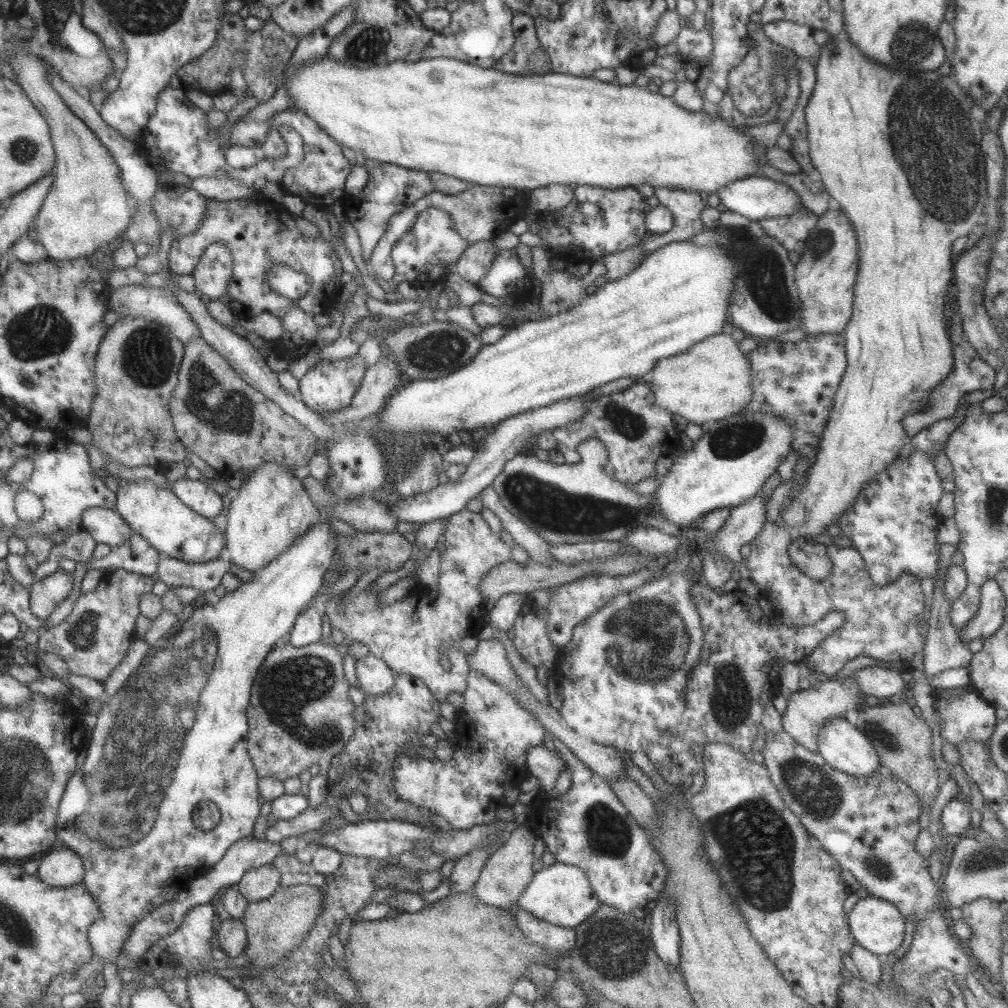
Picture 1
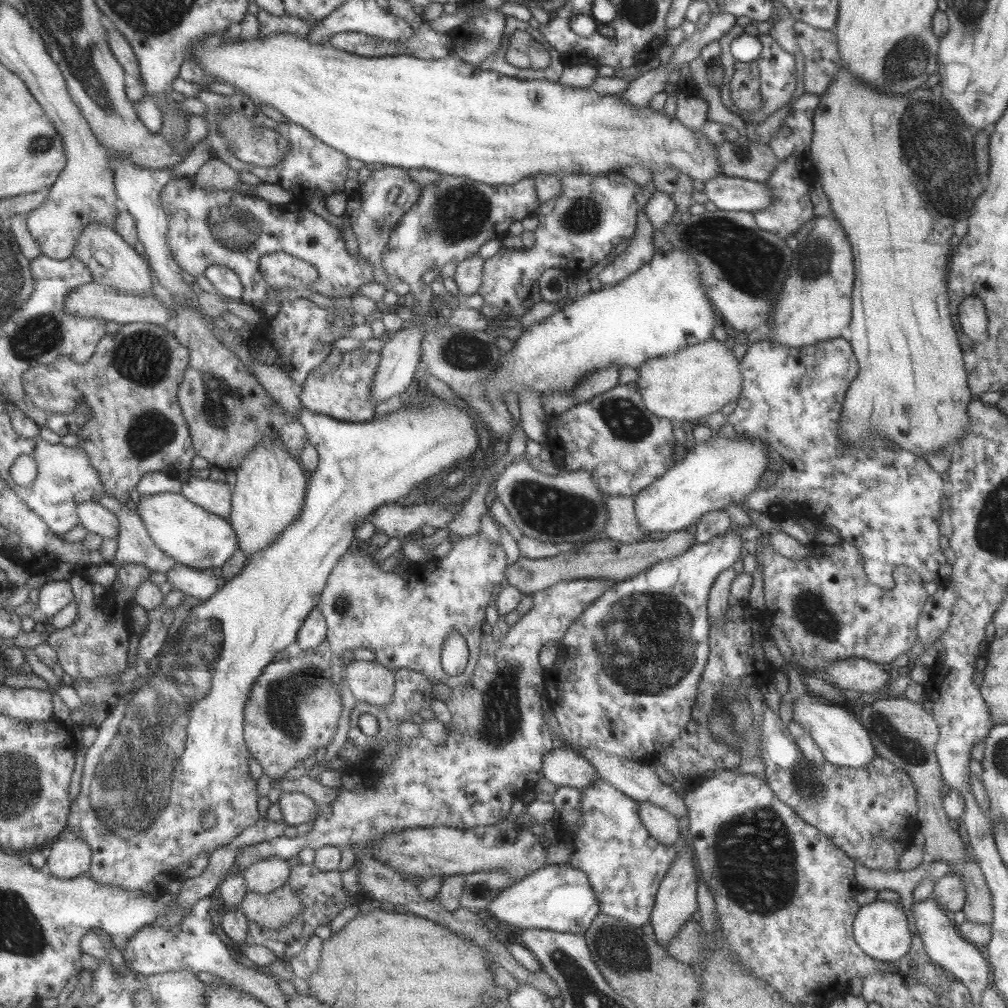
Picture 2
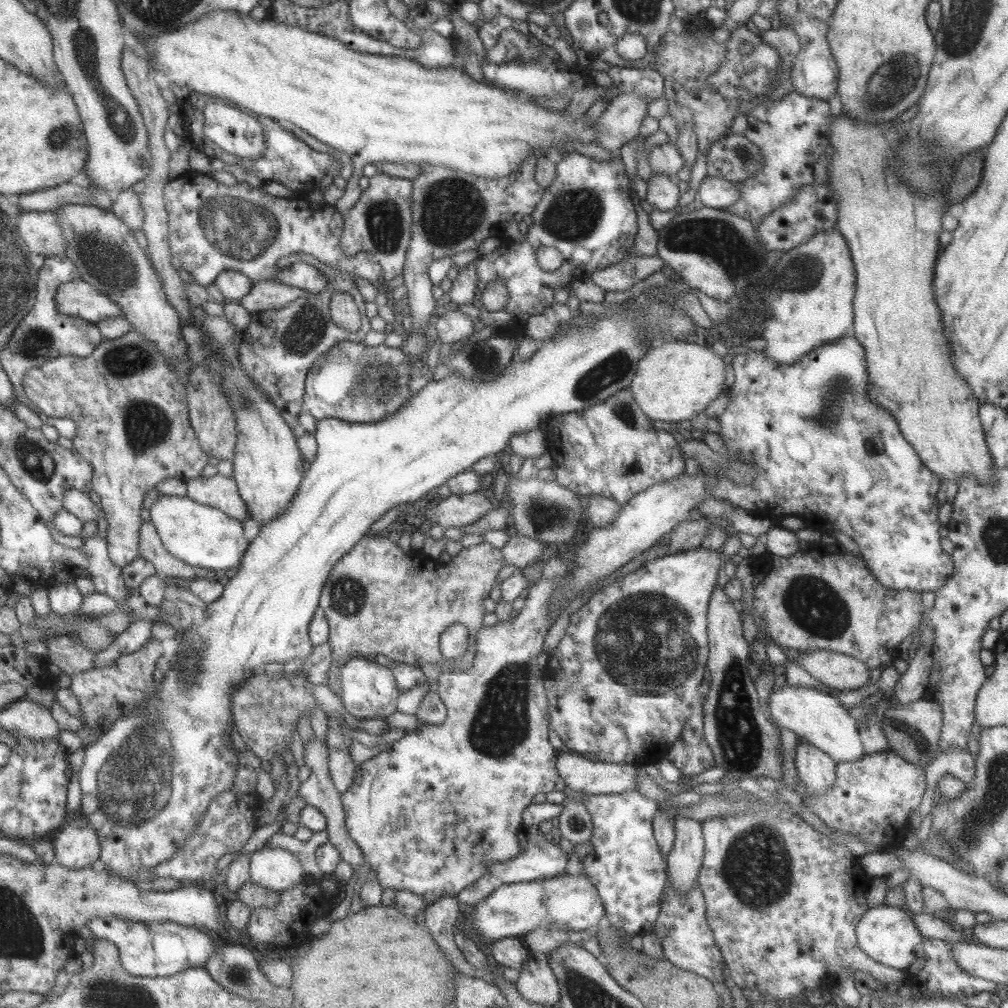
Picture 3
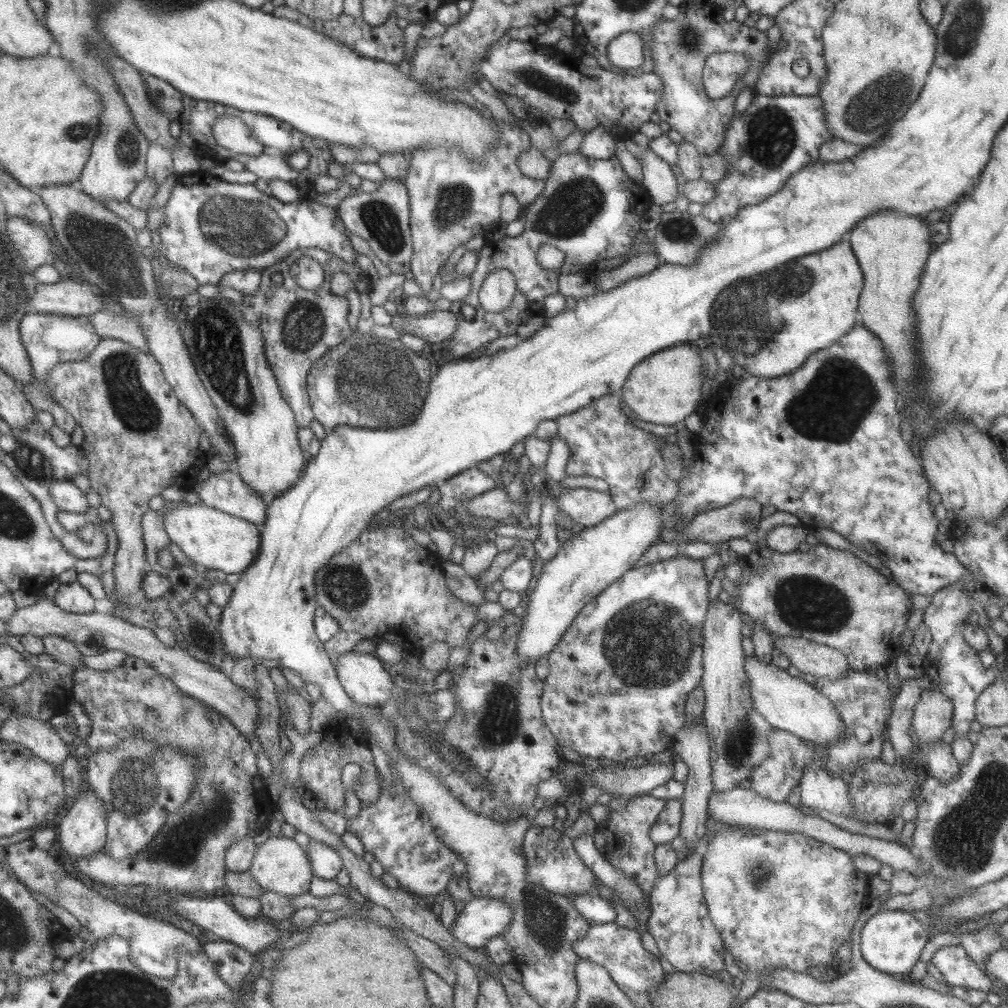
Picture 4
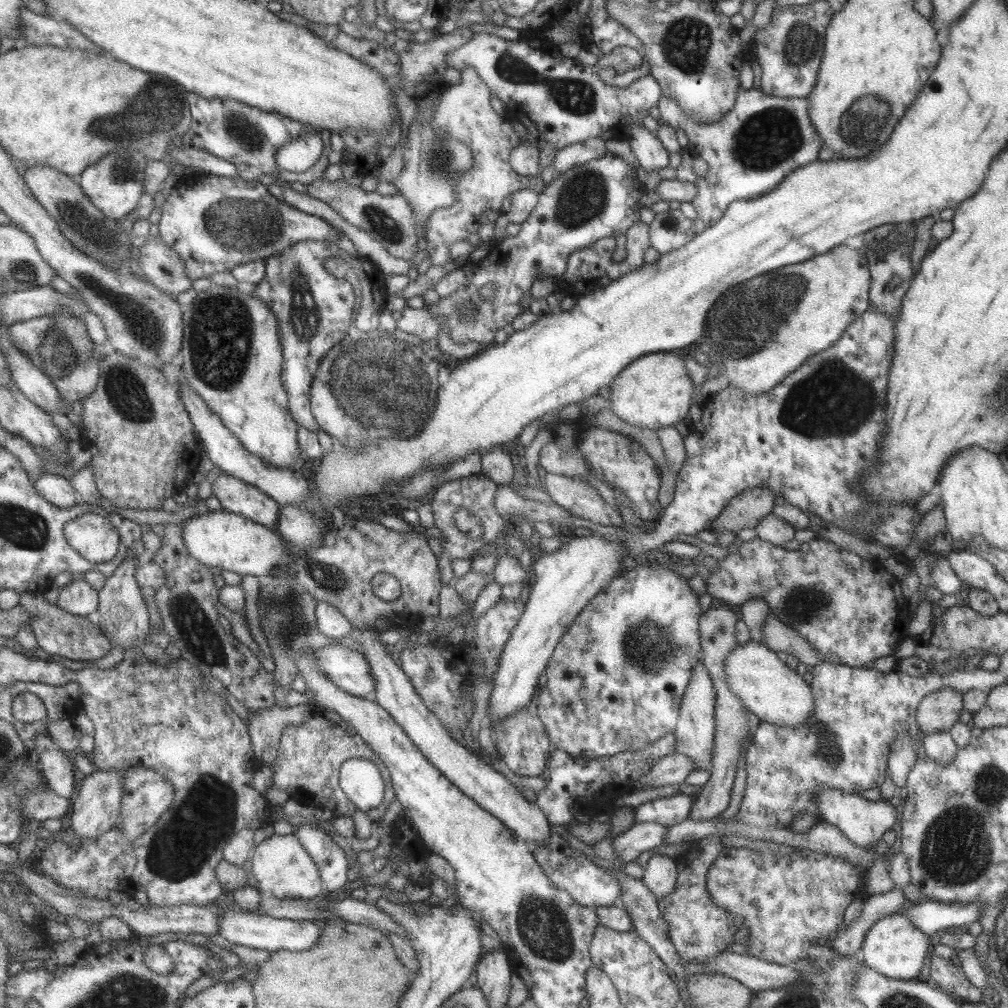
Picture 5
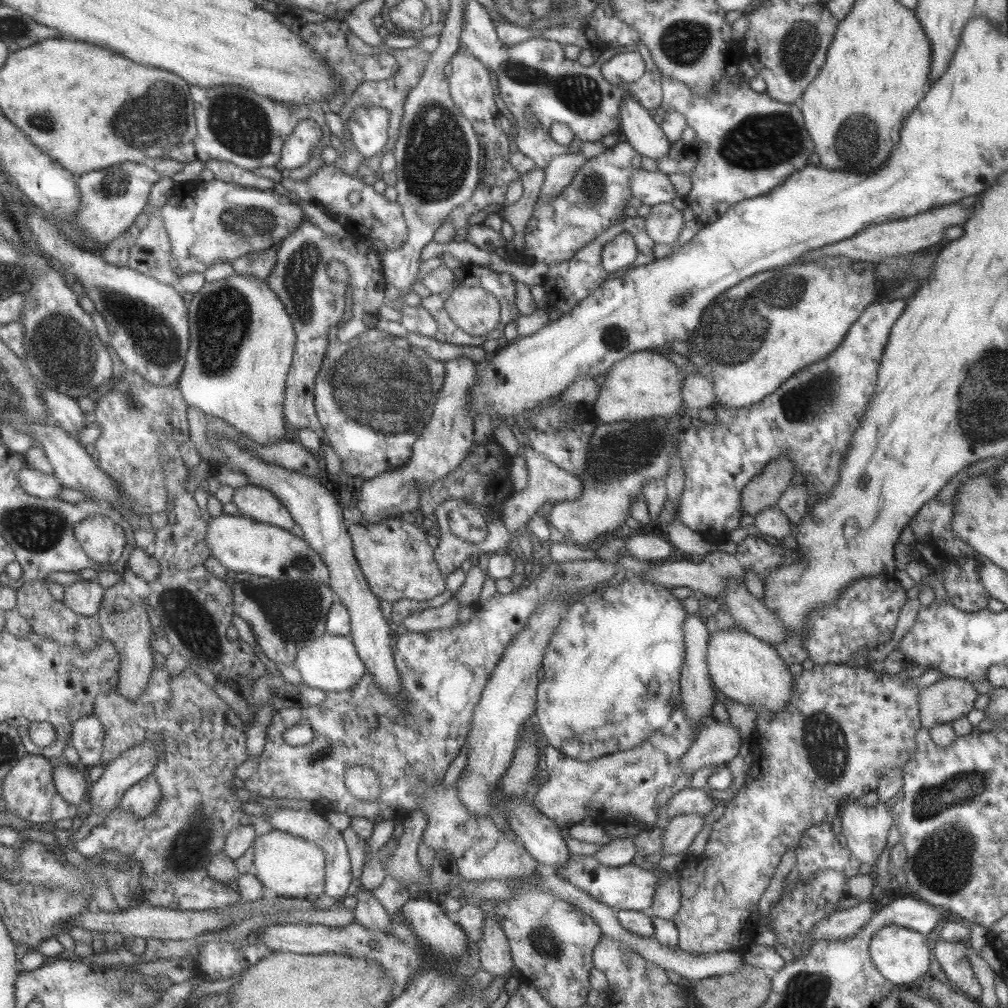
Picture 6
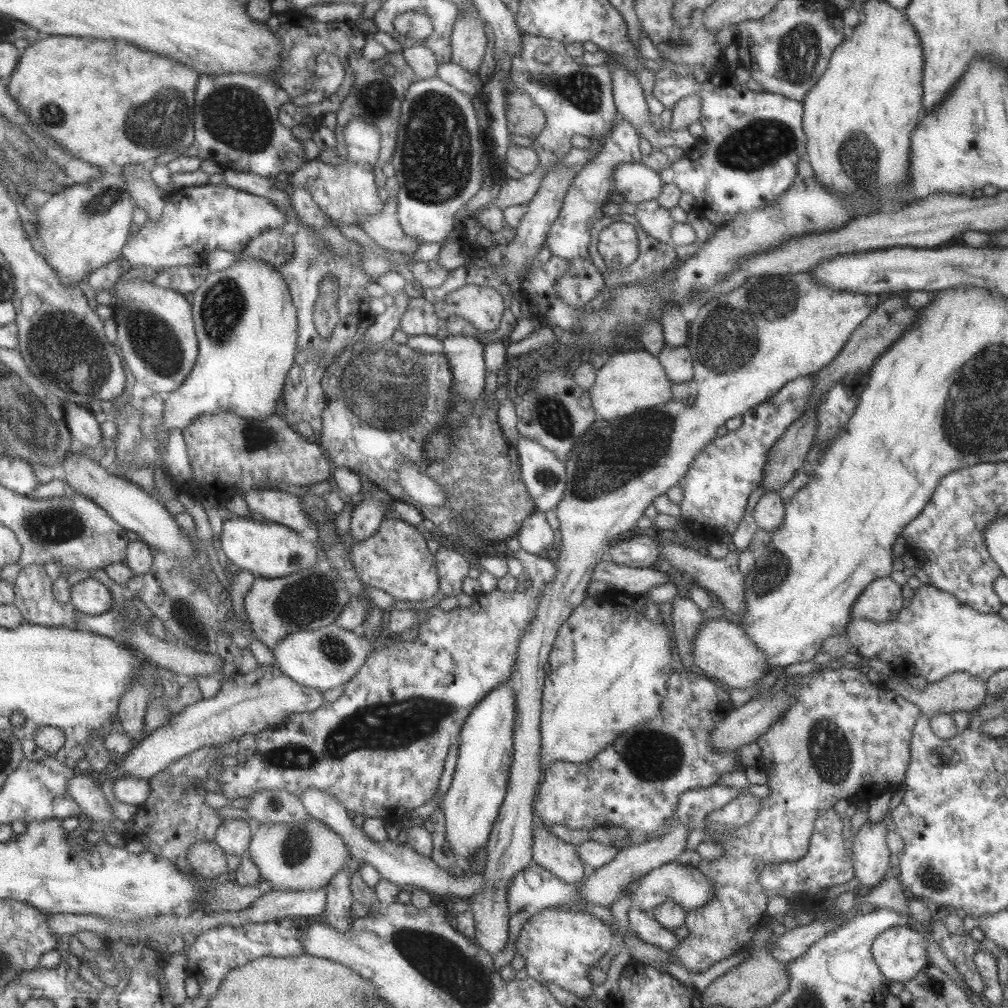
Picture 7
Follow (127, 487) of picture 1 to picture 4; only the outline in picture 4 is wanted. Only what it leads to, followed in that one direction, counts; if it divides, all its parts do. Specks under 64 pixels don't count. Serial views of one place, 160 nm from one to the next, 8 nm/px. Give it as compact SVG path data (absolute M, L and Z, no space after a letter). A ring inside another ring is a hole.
M181 503L181 506L163 512L163 529L169 541L202 570L221 570L225 574L241 572L253 564L261 548L261 536L255 525L203 504L183 506Z

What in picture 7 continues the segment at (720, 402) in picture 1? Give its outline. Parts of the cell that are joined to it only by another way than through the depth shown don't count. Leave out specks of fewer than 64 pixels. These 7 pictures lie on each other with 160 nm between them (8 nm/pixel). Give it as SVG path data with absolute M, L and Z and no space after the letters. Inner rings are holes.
M624 349L606 357L606 362L595 372L596 377L589 389L590 405L593 412L603 420L613 420L620 416L633 414L635 411L665 404L672 400L671 383L658 358L647 351Z

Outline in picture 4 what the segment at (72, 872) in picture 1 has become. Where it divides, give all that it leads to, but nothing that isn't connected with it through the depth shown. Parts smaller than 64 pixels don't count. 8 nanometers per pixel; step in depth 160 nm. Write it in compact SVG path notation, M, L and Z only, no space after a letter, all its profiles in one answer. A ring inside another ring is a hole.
M92 788L67 809L58 825L63 859L80 859L96 855L107 844L107 812Z

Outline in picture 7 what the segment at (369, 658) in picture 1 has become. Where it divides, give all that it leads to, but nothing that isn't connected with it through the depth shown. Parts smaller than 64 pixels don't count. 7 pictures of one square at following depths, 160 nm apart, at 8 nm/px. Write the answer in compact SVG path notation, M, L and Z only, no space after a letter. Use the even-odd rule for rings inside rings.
M334 624L313 631L298 631L284 636L272 653L275 666L293 682L315 690L335 689L346 683L365 662L367 655L380 645L374 640L367 640L359 633L345 631Z

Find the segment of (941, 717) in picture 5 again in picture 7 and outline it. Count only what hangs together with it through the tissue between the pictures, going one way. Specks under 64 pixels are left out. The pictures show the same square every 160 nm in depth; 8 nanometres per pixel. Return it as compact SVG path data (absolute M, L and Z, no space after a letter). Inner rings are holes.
M952 672L944 676L941 680L929 683L922 689L915 689L909 685L906 679L898 678L884 678L883 683L886 689L891 689L895 694L902 696L905 700L912 702L920 710L920 714L929 718L937 716L937 714L952 714L958 710L974 712L979 706L984 704L988 699L986 694L985 682L977 678L973 678L966 672Z

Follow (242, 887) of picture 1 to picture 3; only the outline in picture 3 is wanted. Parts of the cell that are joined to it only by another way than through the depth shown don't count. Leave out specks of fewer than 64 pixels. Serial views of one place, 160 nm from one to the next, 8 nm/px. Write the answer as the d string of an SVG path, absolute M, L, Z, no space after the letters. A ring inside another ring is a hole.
M268 845L250 853L248 873L248 880L253 884L279 892L291 888L305 876L293 853Z

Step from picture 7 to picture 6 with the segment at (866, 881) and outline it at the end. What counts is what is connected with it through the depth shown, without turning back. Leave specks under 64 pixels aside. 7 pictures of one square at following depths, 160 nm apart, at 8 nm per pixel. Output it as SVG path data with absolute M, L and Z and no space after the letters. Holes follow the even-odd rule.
M850 800L839 804L836 814L848 851L860 863L872 866L886 844L887 830L894 824L891 807L881 801L862 807L857 800Z

